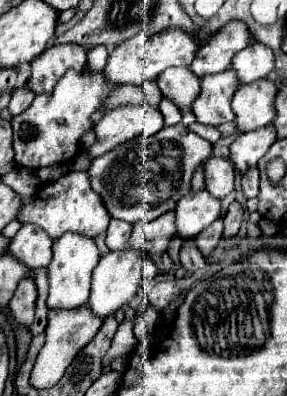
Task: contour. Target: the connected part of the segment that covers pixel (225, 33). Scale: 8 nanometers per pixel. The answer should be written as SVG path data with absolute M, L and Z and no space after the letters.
M239 19L229 21L225 27L221 27L215 35L211 35L205 41L205 45L191 63L191 71L197 77L205 77L229 69L233 57L249 45L249 39L251 39L249 27L243 21Z

